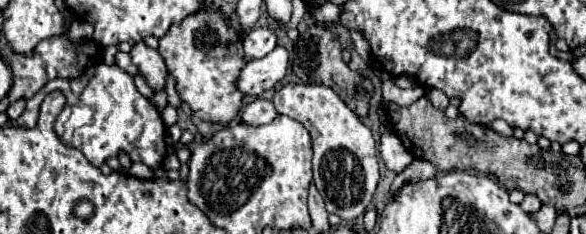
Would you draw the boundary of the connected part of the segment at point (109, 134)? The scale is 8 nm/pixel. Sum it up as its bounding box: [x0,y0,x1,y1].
[17,65,165,171]

